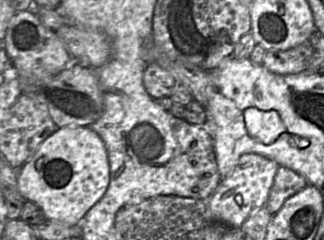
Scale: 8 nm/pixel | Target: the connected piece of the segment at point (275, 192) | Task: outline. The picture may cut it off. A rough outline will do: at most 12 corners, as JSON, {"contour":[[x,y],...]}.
{"contour":[[279,166],[266,204],[276,214],[308,182]]}

